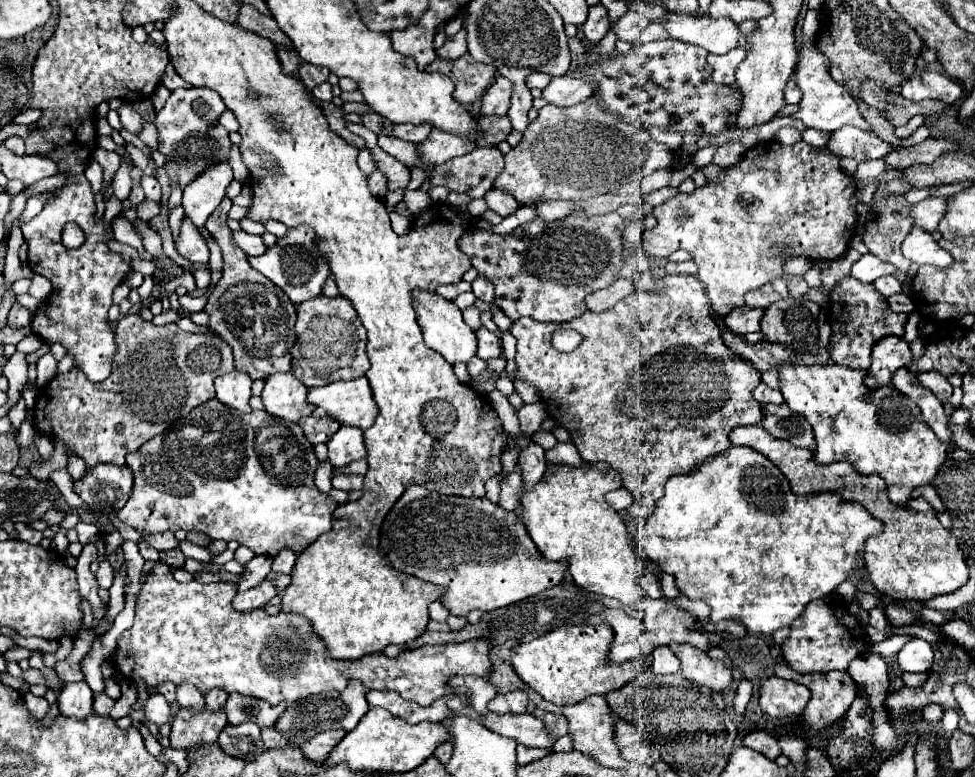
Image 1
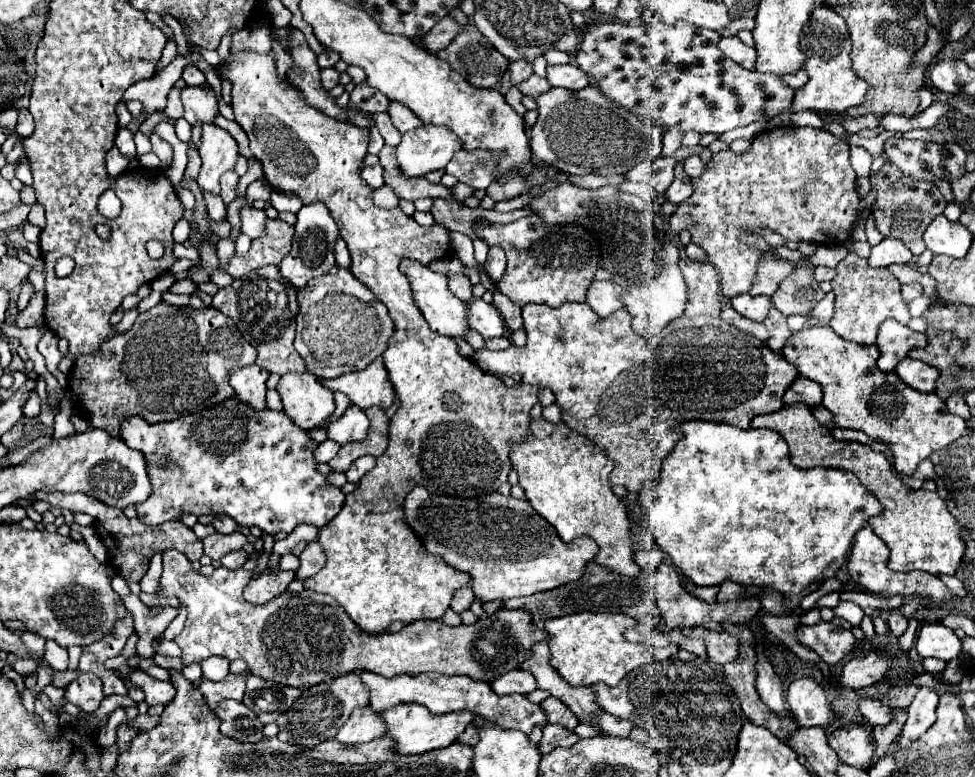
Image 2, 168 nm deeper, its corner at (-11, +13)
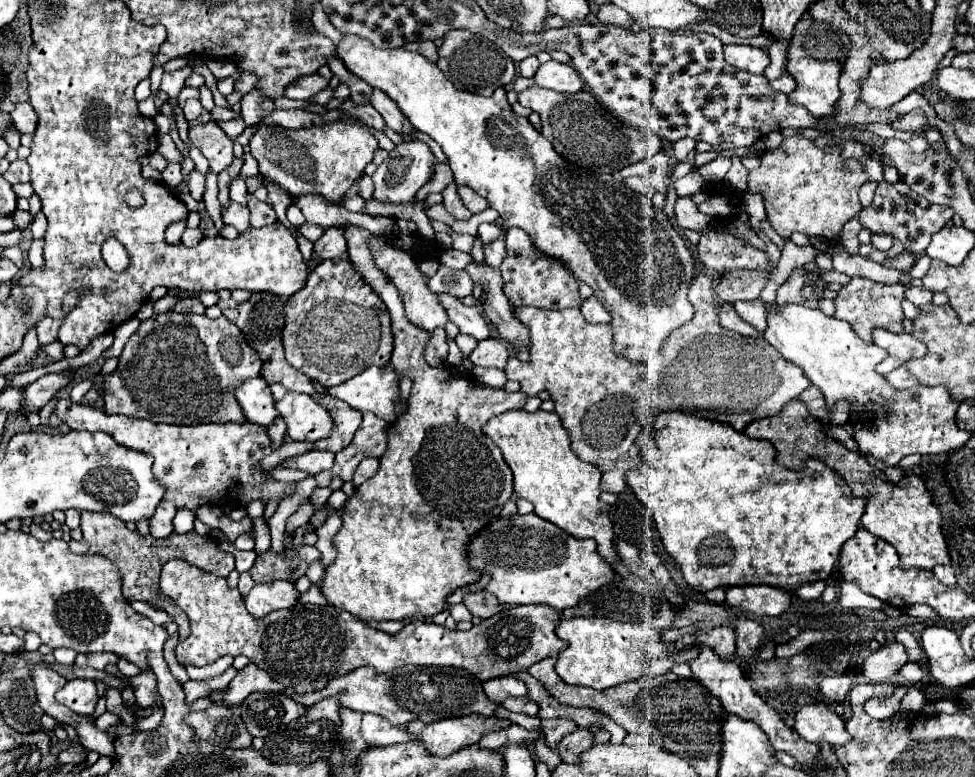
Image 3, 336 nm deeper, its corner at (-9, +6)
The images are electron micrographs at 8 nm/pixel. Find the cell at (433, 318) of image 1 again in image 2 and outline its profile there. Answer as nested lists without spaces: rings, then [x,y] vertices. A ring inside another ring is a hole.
[[[403,259],[399,265],[401,273],[409,279],[411,289],[413,289],[413,301],[419,307],[419,311],[423,313],[423,317],[427,319],[429,327],[439,333],[439,335],[449,335],[449,337],[463,337],[463,331],[469,327],[467,323],[467,307],[461,299],[457,299],[449,287],[447,287],[447,277],[433,273],[429,267],[421,265],[419,261],[411,261],[411,259]]]

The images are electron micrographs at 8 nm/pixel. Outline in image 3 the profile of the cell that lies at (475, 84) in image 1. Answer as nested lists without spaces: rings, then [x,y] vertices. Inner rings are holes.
[[[453,30],[443,38],[437,66],[455,84],[455,88],[479,96],[491,96],[495,88],[507,86],[515,78],[513,60],[503,50],[499,50],[491,40],[487,40],[485,36],[477,36],[469,30]]]

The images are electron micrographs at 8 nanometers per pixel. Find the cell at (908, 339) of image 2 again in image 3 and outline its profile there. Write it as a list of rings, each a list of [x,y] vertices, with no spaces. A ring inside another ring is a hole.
[[[877,328],[877,332],[873,332],[873,342],[877,346],[885,348],[887,354],[889,354],[875,368],[881,376],[885,376],[887,372],[905,364],[911,358],[921,358],[921,356],[927,354],[927,346],[923,342],[915,340],[911,334],[893,334],[893,332],[887,332],[883,328]]]

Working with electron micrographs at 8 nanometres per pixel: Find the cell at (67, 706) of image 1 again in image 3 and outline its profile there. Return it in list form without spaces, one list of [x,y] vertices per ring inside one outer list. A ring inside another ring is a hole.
[[[69,680],[59,692],[57,692],[57,702],[65,704],[79,716],[91,716],[95,710],[95,704],[99,700],[97,688],[93,680]]]

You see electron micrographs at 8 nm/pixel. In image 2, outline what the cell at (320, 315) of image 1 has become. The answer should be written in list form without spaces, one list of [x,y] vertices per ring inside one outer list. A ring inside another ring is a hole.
[[[333,265],[327,273],[323,273],[323,277],[311,279],[305,287],[297,291],[297,301],[299,313],[295,317],[295,349],[303,357],[309,373],[321,379],[335,379],[343,373],[365,369],[375,357],[385,353],[387,341],[393,333],[393,321],[389,317],[389,311],[361,281],[355,279],[349,267]]]

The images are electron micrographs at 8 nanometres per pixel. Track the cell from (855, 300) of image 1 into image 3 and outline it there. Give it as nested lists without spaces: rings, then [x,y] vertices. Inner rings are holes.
[[[853,276],[847,284],[841,286],[841,290],[835,296],[835,318],[849,322],[849,326],[865,344],[873,344],[871,332],[875,328],[887,328],[889,332],[895,334],[903,332],[903,310],[901,310],[903,298],[905,298],[903,284],[881,284]]]

